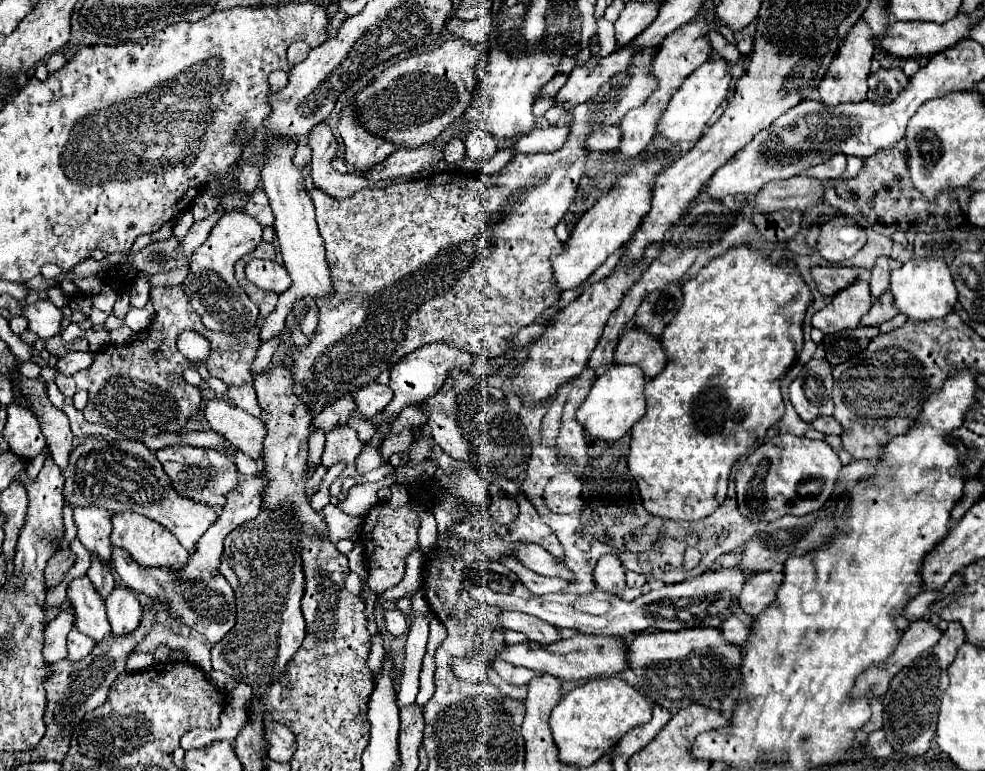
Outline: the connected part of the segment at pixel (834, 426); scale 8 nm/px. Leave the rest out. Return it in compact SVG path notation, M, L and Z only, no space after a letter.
M833 416L831 418L817 418L811 426L817 432L821 432L821 434L835 434L835 436L839 436L843 432L843 426Z

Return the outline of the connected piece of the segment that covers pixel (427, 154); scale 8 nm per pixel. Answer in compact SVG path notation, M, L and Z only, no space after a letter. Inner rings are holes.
M431 144L419 148L397 148L389 158L373 166L371 170L361 172L363 178L371 182L395 178L395 176L409 176L419 172L427 164L435 164L443 158L443 148L433 148Z

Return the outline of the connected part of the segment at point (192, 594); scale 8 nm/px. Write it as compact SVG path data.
M113 548L113 566L121 580L137 594L145 594L151 600L157 600L159 604L165 604L169 614L173 614L175 620L179 620L179 614L187 614L185 626L193 628L203 634L211 644L219 642L235 624L235 594L229 582L215 574L209 580L185 580L181 578L179 570L175 568L143 568L135 560L127 558L123 550Z

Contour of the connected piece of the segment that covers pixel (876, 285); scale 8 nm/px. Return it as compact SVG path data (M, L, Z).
M879 258L877 264L873 266L871 270L871 296L873 298L879 298L887 288L889 288L889 276L891 276L891 271L898 269L902 266L897 260L889 258Z

